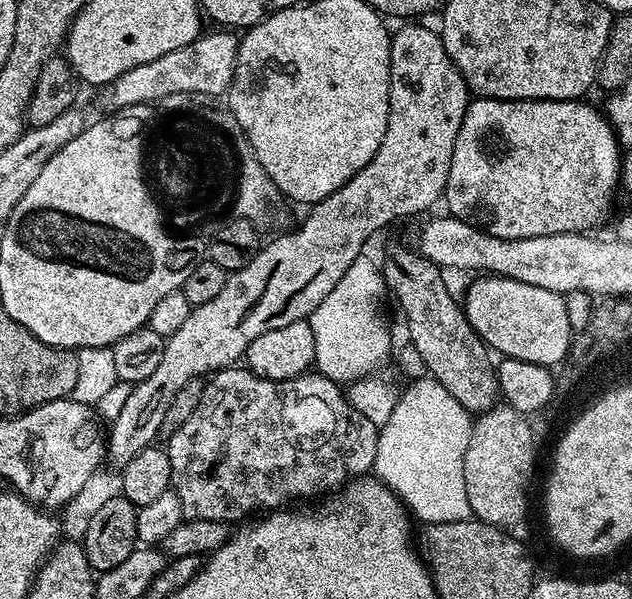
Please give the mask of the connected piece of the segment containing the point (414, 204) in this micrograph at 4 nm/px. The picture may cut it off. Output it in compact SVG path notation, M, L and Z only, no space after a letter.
M407 22L404 24L407 25L399 33L396 31L391 38L389 122L385 126L385 138L381 138L381 146L377 150L377 154L373 154L373 158L369 158L369 162L365 167L357 170L357 174L353 174L353 178L349 178L349 182L345 182L345 186L341 186L341 190L329 194L329 198L325 198L321 203L314 205L308 211L311 213L304 218L303 225L300 228L295 228L292 232L283 232L276 240L271 240L268 244L266 241L260 247L259 253L253 258L253 262L249 262L249 266L241 266L241 270L230 273L221 291L210 302L194 305L189 318L185 318L184 324L173 335L166 337L165 354L161 354L161 363L157 365L157 370L153 370L153 374L149 374L149 378L145 378L145 382L132 387L129 398L125 401L125 406L121 406L121 414L117 414L117 418L110 421L109 428L111 428L111 433L108 431L105 436L105 460L108 465L111 463L115 470L121 470L129 462L133 462L133 458L137 458L137 454L141 454L141 450L150 448L156 443L155 436L158 437L160 435L159 427L165 418L165 410L169 407L169 402L173 402L173 397L176 396L177 390L181 390L181 386L185 386L185 382L198 380L208 374L217 373L222 368L238 365L246 357L249 346L255 339L261 338L261 334L265 334L265 330L278 330L280 326L289 326L289 322L307 320L311 312L317 310L317 306L321 306L321 302L329 295L329 290L333 290L333 286L337 286L337 282L341 282L341 277L345 275L345 270L349 270L349 266L353 266L353 262L357 257L364 255L366 248L363 247L366 246L367 239L378 228L383 228L386 224L391 224L394 220L401 219L402 216L415 216L418 212L427 212L438 200L440 203L444 199L447 191L447 179L449 178L449 166L453 162L453 146L457 146L457 134L461 130L461 122L467 113L469 89L461 70L457 70L453 58L449 58L449 54L443 45L442 35L436 29L434 32L431 28L422 28L419 25L422 23L419 22Z

